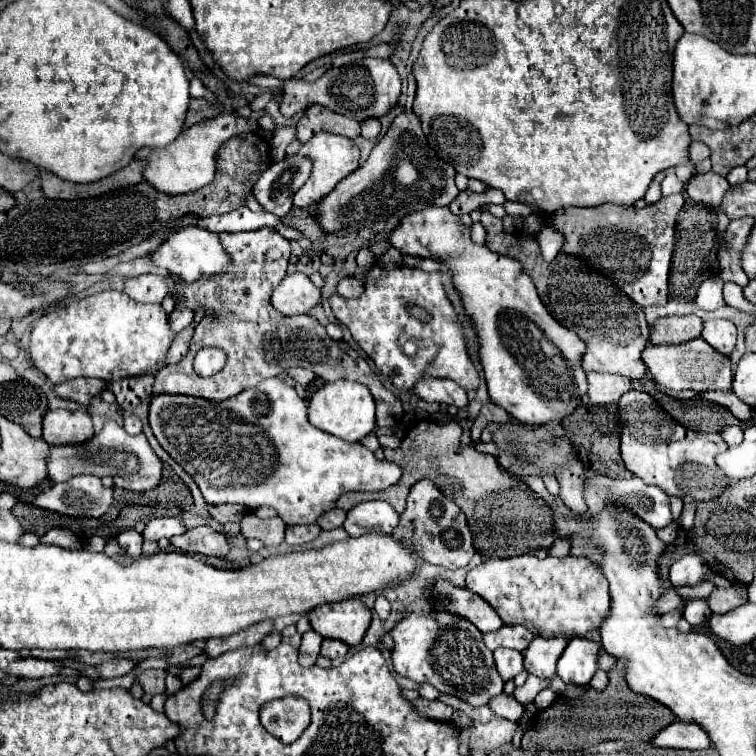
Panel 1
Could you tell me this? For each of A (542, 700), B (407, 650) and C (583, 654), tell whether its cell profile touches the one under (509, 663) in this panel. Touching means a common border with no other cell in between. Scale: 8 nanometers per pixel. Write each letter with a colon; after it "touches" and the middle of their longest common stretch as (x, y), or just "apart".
A: apart
B: touches (496, 668)
C: apart

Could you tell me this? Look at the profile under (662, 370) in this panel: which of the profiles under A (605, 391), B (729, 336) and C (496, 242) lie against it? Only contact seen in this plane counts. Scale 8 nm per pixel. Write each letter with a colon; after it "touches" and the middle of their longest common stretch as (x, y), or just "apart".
A: apart
B: touches (713, 347)
C: touches (642, 359)

